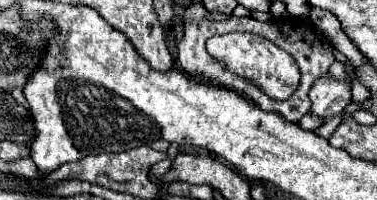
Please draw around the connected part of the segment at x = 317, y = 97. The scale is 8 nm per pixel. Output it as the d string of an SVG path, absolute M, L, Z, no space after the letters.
M327 74L311 86L309 98L313 102L311 112L329 120L331 116L341 114L347 104L351 104L351 86Z

